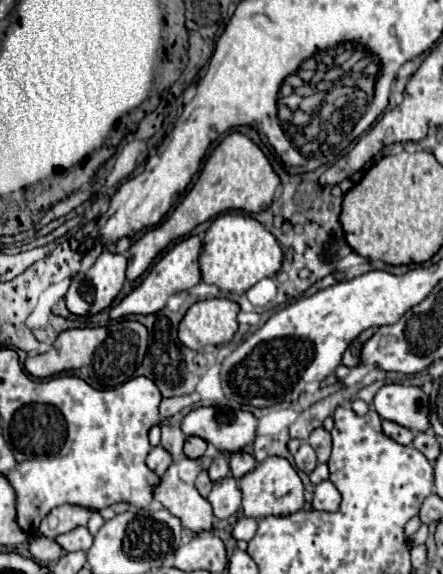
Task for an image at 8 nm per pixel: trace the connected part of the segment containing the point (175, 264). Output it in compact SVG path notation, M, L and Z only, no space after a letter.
M188 236L184 240L180 240L170 252L166 252L156 264L154 268L150 270L150 274L142 280L142 284L138 288L134 288L118 306L114 306L110 310L110 318L112 320L118 320L118 318L124 318L124 316L130 316L130 314L156 314L160 312L168 298L176 292L182 292L182 290L190 290L192 286L196 286L202 276L200 276L200 266L198 266L198 256L200 256L200 238L198 236Z

